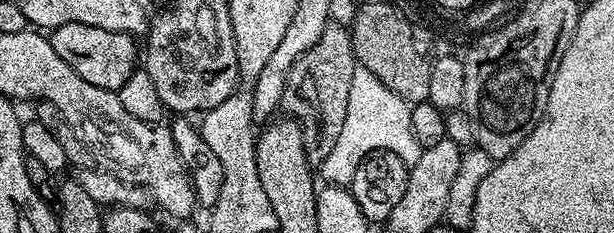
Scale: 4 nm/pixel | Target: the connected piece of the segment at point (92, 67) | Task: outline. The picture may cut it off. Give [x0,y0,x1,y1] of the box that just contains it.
[49,24,140,91]

